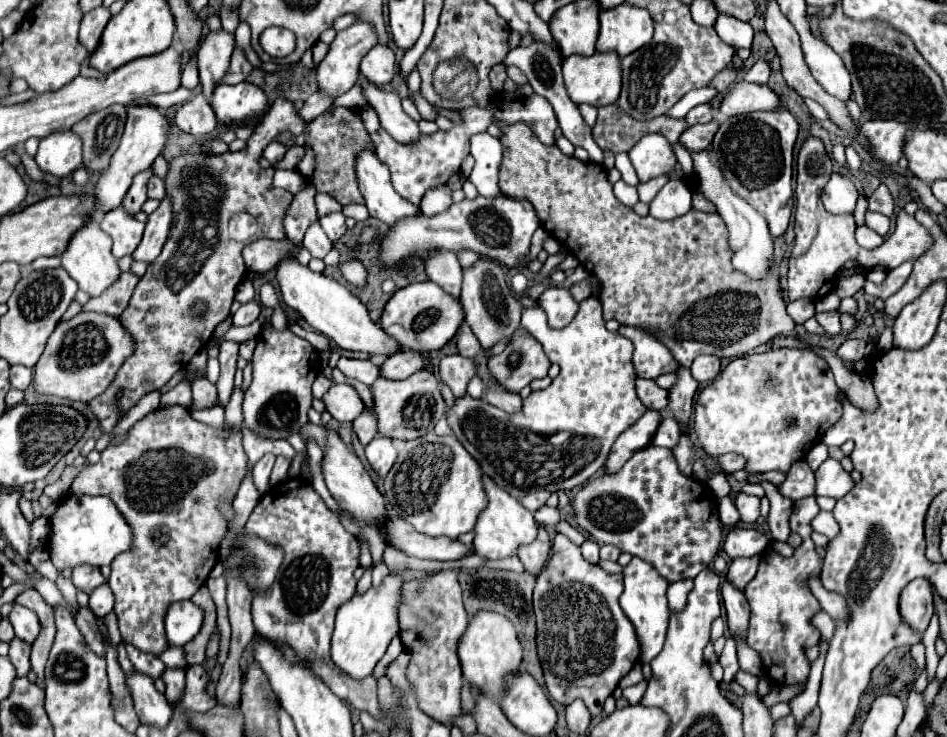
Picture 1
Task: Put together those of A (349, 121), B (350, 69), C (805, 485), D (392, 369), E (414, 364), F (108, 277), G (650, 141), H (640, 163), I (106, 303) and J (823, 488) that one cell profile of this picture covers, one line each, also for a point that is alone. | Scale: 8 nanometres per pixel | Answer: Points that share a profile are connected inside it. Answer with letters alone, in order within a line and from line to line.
A
B
C
D E
F
G H
I
J

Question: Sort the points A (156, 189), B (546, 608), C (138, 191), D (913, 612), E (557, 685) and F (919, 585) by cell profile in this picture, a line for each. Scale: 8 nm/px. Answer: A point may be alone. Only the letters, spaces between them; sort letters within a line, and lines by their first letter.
A
B E
C
D F

